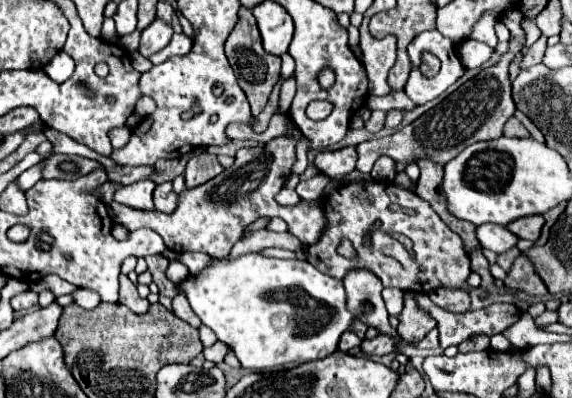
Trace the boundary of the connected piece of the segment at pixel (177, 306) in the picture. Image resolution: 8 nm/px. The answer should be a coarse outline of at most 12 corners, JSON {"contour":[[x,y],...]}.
{"contour":[[184,295],[172,299],[172,311],[188,325],[202,325],[200,319],[190,311]]}

